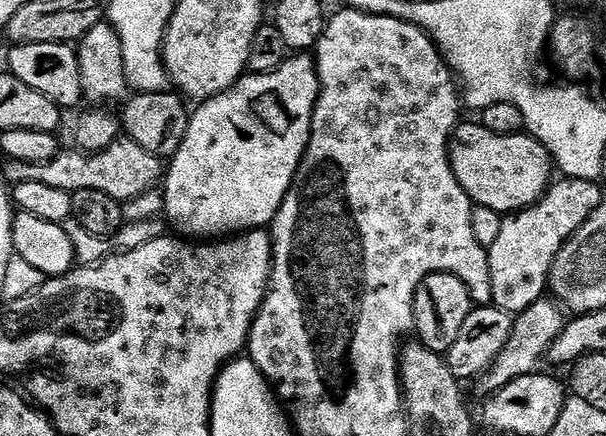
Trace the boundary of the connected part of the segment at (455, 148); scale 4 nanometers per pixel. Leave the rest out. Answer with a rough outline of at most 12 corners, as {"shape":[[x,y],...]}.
{"shape":[[460,123],[453,175],[504,215],[542,197],[551,154],[523,131]]}

